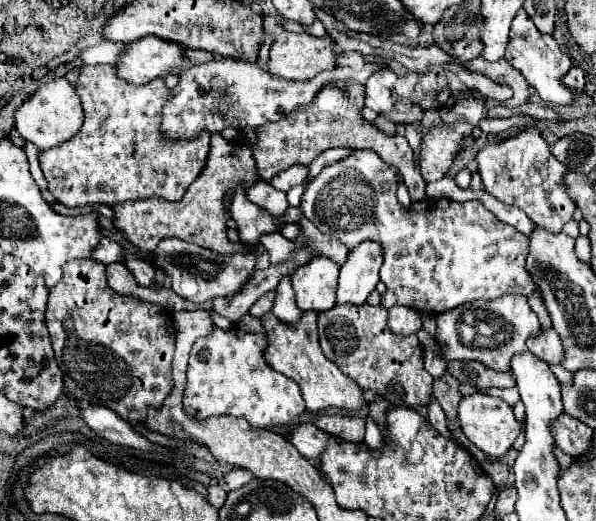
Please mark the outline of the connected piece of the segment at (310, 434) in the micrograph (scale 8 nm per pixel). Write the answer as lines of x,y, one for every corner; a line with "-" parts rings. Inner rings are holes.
300,423
286,437
302,457
306,457
310,463
318,463
320,451
326,447
330,433
318,429
312,423

